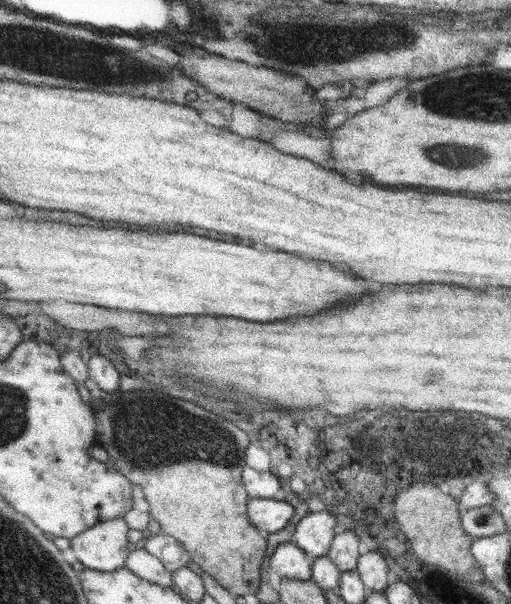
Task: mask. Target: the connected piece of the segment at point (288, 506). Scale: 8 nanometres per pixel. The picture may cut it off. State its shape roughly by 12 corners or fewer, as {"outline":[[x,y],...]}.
{"outline":[[253,498],[252,522],[269,533],[292,522],[287,500]]}

